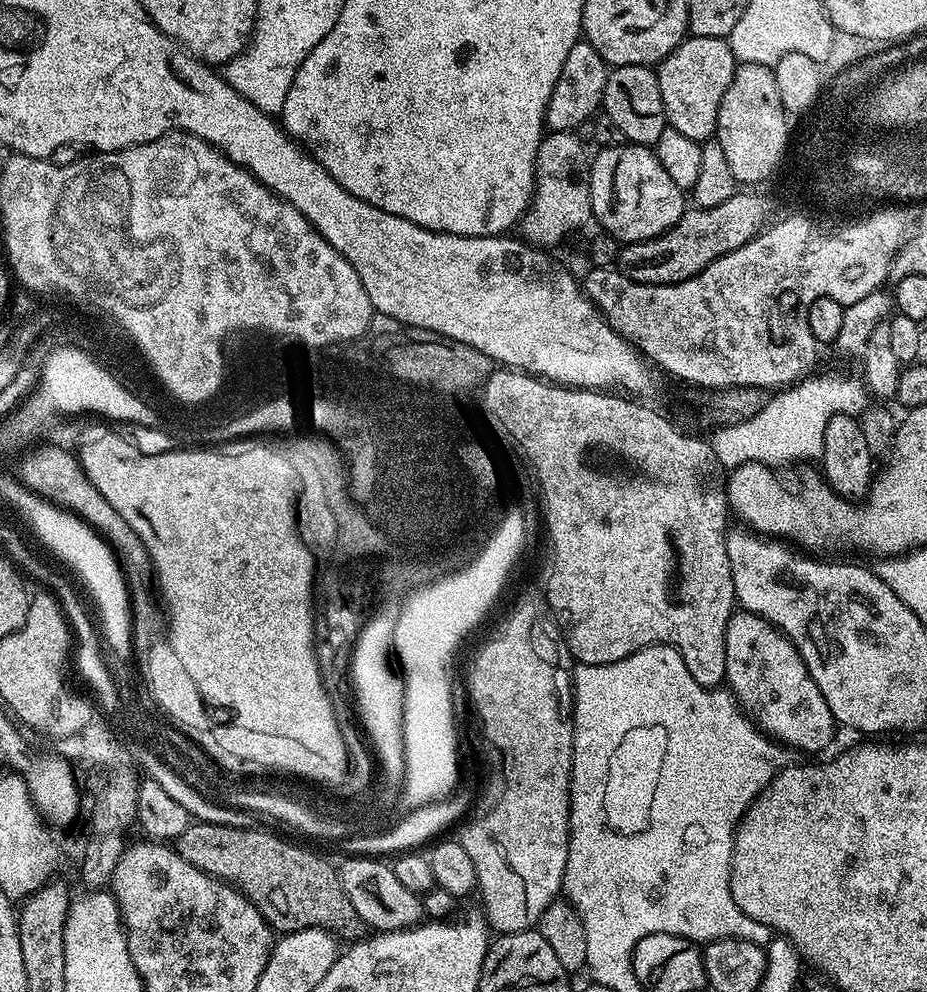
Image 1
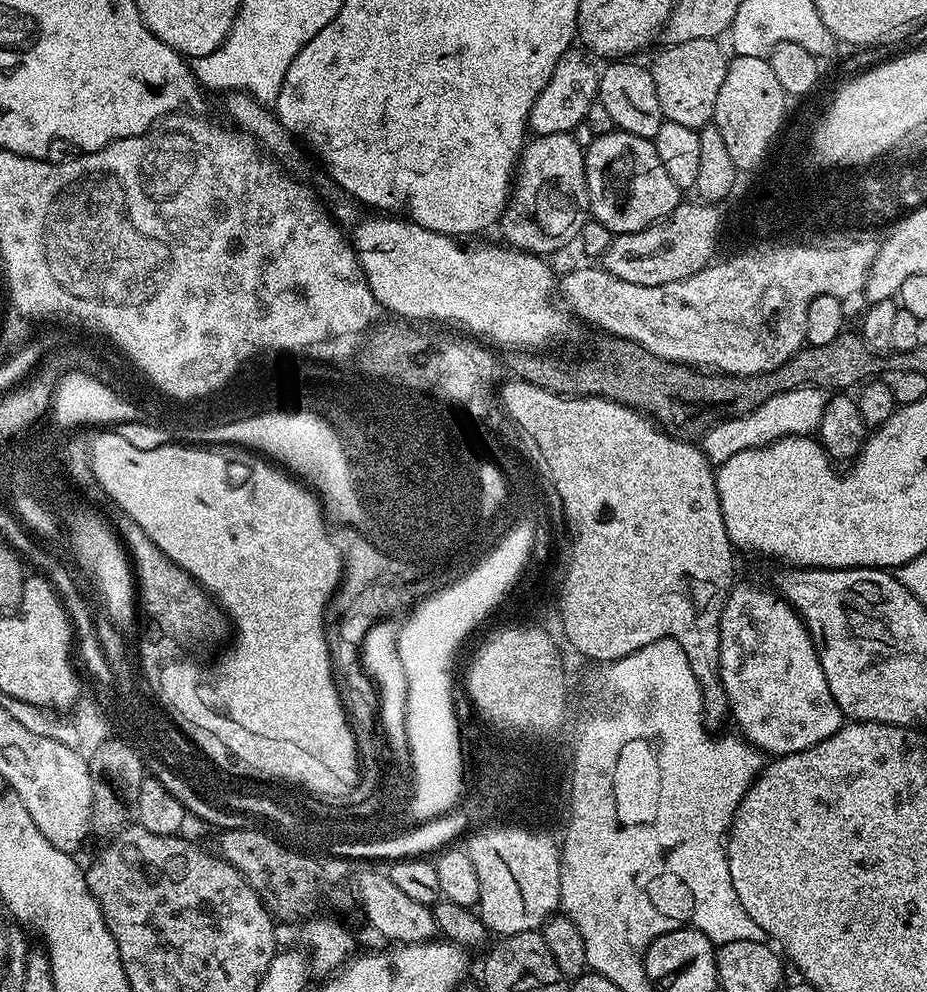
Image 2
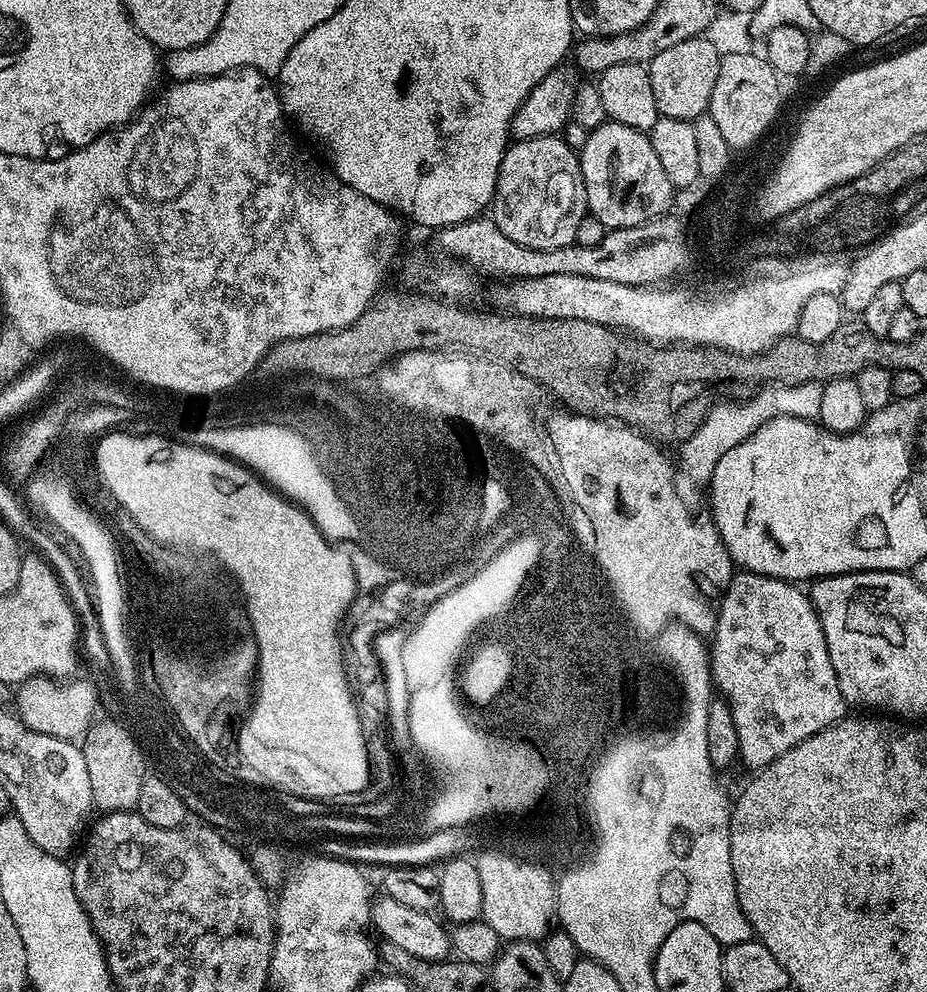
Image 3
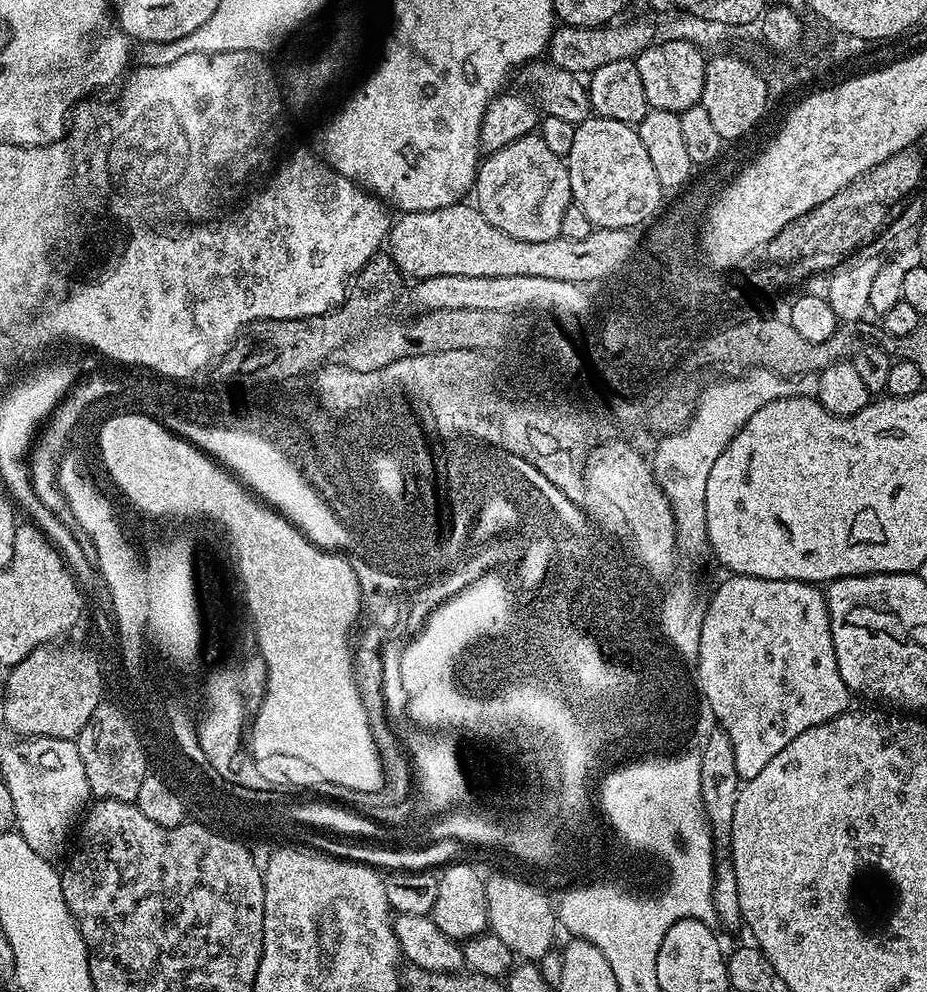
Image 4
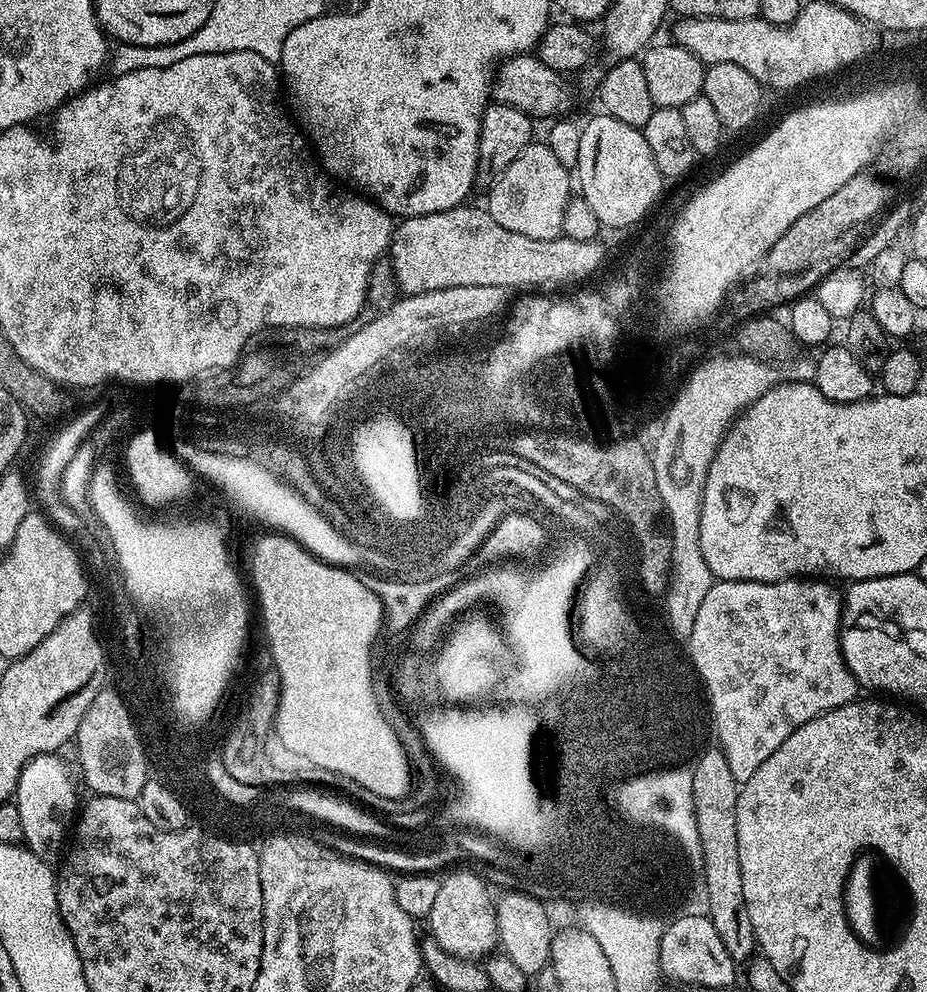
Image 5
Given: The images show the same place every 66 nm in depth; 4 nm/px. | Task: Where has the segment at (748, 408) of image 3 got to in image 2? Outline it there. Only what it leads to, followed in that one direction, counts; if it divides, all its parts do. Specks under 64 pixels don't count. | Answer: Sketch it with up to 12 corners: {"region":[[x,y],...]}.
{"region":[[822,388],[771,396],[758,410],[702,436],[713,465],[789,434],[812,434]]}

